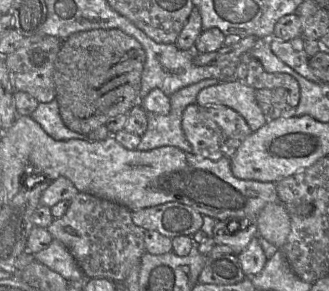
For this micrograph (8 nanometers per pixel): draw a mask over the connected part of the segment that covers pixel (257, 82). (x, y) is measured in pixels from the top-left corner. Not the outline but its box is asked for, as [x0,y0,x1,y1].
[244,58,300,108]

